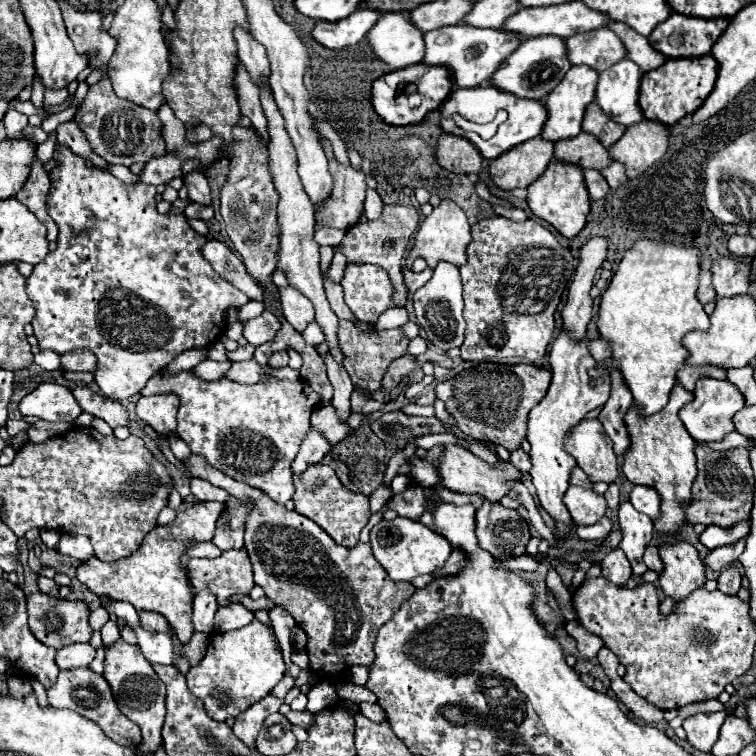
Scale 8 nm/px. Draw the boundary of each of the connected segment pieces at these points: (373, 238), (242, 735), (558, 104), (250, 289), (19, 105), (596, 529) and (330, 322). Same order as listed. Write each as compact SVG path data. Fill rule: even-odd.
M392 204L392 206L384 206L384 212L378 220L374 222L358 222L354 224L352 228L346 230L346 236L344 240L334 248L334 250L340 250L344 252L346 260L348 262L356 262L356 264L366 264L366 262L374 262L374 264L380 264L388 276L392 278L392 284L394 284L394 294L392 294L392 300L396 306L404 306L406 304L406 296L408 296L408 288L402 280L402 262L408 254L408 246L414 238L414 234L418 232L418 224L420 224L420 214L414 206L400 206L400 204ZM384 240L394 240L396 246L392 252L384 252Z
M272 694L266 696L264 700L252 704L252 708L248 708L248 712L236 716L236 722L232 726L232 732L250 748L250 750L256 750L256 736L258 732L262 730L262 724L264 720L278 712L278 708L282 706L282 700L274 698Z
M572 66L566 72L566 76L562 78L562 82L546 98L548 120L546 120L546 126L542 128L542 138L558 142L558 140L578 136L578 132L582 130L584 110L590 102L596 100L596 84L598 84L598 72L596 70L584 68L584 66Z
M210 240L202 248L202 254L224 280L242 290L250 300L264 300L264 290L258 288L258 282L248 274L242 260L224 242Z
M14 100L10 106L12 106L14 110L18 110L18 112L22 112L22 114L26 114L26 116L32 116L32 114L40 114L42 118L48 118L48 116L50 116L50 112L46 112L44 108L36 108L30 100L28 100L28 102L16 102L16 100Z
M604 516L592 526L578 526L576 534L582 540L604 540L610 534L610 530L612 530L612 522Z
M268 82L260 84L260 102L264 108L264 114L268 118L268 170L272 174L274 180L274 188L280 196L278 200L278 256L276 256L276 270L284 272L284 276L288 278L290 286L296 288L298 292L302 292L304 296L308 296L316 308L316 322L320 324L324 336L326 336L326 344L328 344L328 352L334 358L334 362L344 368L344 354L340 350L340 342L338 342L338 316L332 312L326 292L324 292L324 280L322 280L322 270L320 270L320 254L318 254L318 244L314 242L314 206L310 202L310 196L304 192L302 180L296 172L298 168L298 158L296 158L296 150L294 144L284 128L284 118L280 114L280 108L272 96L272 88Z

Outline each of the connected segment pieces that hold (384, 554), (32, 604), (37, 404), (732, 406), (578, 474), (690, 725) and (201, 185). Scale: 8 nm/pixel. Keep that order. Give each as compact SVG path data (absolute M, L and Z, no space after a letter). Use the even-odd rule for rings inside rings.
M400 516L378 522L370 532L370 544L376 560L386 568L392 580L414 580L420 574L432 574L446 564L450 554L450 542L444 536L432 532L420 522Z
M36 592L32 596L28 596L28 624L32 634L46 646L52 648L64 648L68 644L74 642L88 642L92 636L92 628L90 628L90 608L86 602L82 600L62 600L62 598L54 598L42 592Z
M42 382L34 392L22 398L20 412L24 416L36 416L48 422L74 422L82 408L68 388L52 382Z
M700 378L694 388L694 400L680 410L680 420L684 422L686 430L696 442L716 442L724 440L726 434L734 432L732 416L744 406L744 396L740 390L730 384L730 380L714 380L714 378Z
M574 468L570 474L570 486L582 486L582 488L592 488L592 482L588 480L588 476L584 476L584 472L580 468Z
M710 712L710 714L694 714L684 720L682 728L686 730L688 742L702 752L710 752L714 742L718 740L718 730L726 718L726 712Z
M194 170L184 176L184 186L188 188L188 198L198 204L210 204L210 186L202 170Z

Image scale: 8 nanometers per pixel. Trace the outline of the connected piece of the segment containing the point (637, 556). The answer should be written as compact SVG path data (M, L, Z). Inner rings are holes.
M628 500L620 504L618 522L620 522L620 530L622 530L622 542L618 546L626 552L630 564L632 564L632 572L636 576L640 576L648 570L646 564L642 562L642 554L652 538L654 524L652 524L650 516L636 512L636 508Z

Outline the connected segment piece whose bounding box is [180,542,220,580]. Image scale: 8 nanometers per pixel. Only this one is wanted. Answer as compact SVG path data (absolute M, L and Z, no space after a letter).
M188 542L186 550L180 556L180 566L182 566L184 574L186 574L186 580L190 576L188 562L192 558L216 558L216 556L220 556L220 548L216 548L212 542Z

